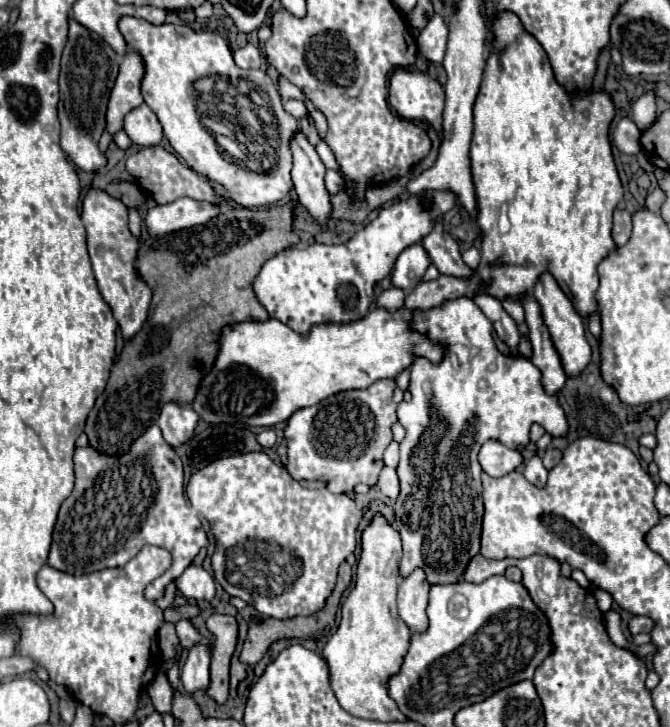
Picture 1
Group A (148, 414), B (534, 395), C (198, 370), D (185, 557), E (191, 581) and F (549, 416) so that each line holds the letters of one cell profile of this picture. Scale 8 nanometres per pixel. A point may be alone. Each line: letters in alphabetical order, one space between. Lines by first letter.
A C
B F
D
E

